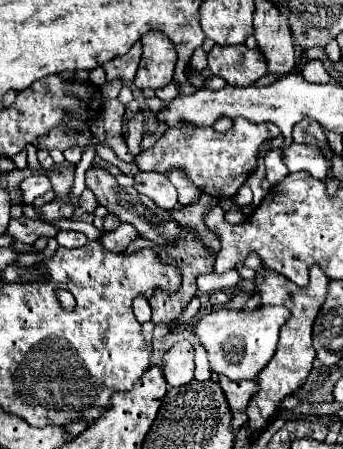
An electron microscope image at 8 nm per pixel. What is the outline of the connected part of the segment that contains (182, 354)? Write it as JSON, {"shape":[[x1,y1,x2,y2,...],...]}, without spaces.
{"shape":[[189,341,175,343,165,355,163,355,163,375,165,381,171,387,181,387,187,385,193,379,193,345]]}

